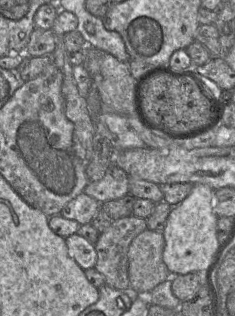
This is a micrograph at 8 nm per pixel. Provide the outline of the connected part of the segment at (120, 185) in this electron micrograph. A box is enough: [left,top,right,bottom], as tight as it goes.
[83,166,129,203]

